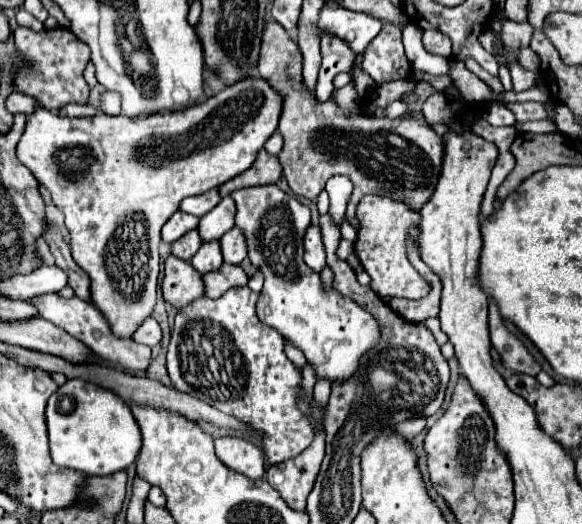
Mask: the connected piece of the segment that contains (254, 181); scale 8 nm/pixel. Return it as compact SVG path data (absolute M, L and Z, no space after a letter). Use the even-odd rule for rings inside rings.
M261 149L257 155L257 161L247 171L243 171L243 175L237 175L235 179L229 179L227 183L223 183L223 187L219 187L219 193L221 197L227 197L237 189L277 183L279 177L281 177L279 159L273 155L267 155L267 151Z

